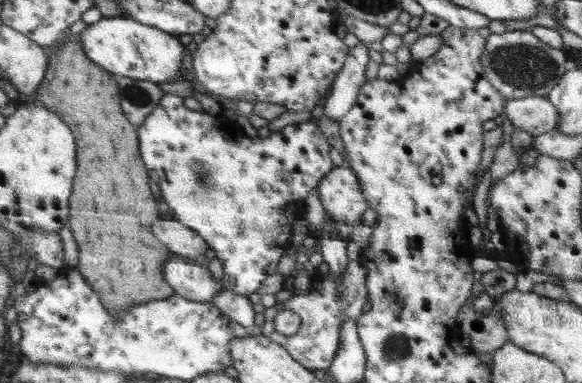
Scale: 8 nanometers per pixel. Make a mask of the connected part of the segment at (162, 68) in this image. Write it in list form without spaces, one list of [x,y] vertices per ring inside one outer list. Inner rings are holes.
[[[128,16],[103,17],[89,25],[80,37],[88,56],[114,74],[124,77],[149,80],[156,84],[175,82],[182,74],[182,57],[191,46],[182,45],[178,34],[169,33],[160,27],[148,26]]]

